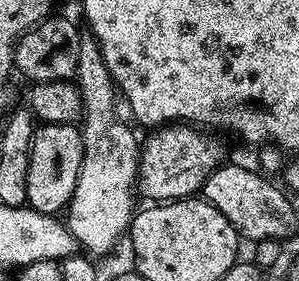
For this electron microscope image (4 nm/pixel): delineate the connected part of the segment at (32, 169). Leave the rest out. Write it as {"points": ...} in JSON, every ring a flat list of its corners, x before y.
{"points":[[41,124,33,133,27,166,27,204,48,216,68,209,83,162,83,138,77,124]]}

